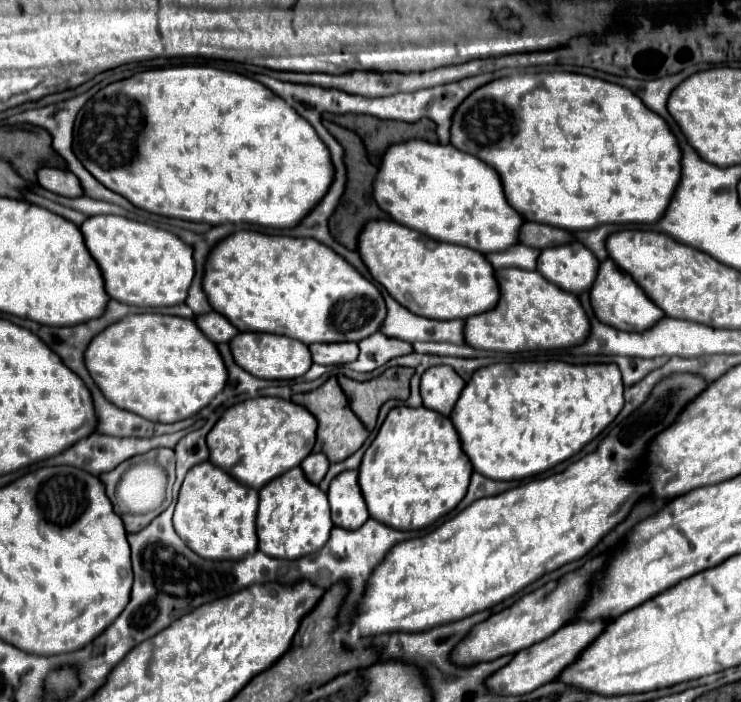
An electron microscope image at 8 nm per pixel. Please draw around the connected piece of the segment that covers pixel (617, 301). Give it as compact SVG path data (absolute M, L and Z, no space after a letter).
M610 257L600 263L598 277L596 277L592 291L590 291L590 301L592 301L596 317L602 319L606 325L616 327L620 331L642 333L666 317L662 313L662 309L642 291L642 287L628 273L618 269L618 265Z

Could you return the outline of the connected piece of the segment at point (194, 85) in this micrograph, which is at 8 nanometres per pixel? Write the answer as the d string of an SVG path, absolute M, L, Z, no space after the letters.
M180 65L178 67L154 68L150 71L136 73L128 79L116 81L100 89L78 113L74 125L74 153L82 161L82 165L108 189L126 197L134 207L158 213L164 217L176 217L184 221L200 221L210 225L224 225L224 223L256 223L264 227L280 227L292 229L314 209L316 203L328 193L334 181L334 165L328 147L316 135L314 127L304 119L298 117L296 109L290 107L282 97L266 89L262 83L232 71L222 71L209 65Z

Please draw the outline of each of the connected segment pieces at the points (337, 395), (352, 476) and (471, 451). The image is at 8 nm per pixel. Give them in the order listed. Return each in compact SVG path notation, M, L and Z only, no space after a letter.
M330 377L322 387L310 391L310 393L302 393L302 395L292 395L292 401L306 407L316 419L318 419L318 441L314 451L320 451L328 457L330 463L338 463L350 457L350 453L356 453L364 441L368 439L368 431L362 425L362 421L358 421L358 417L352 413L346 395L342 393L336 377Z
M358 471L340 473L328 489L332 523L342 529L360 529L366 523L368 509L358 485Z
M496 363L472 375L450 419L476 473L514 481L562 463L596 439L624 407L622 389L622 377L614 363Z

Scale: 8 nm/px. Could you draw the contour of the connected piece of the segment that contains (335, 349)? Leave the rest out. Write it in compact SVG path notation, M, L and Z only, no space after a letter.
M342 343L342 345L310 345L314 363L318 365L344 365L358 359L358 345L356 343Z

